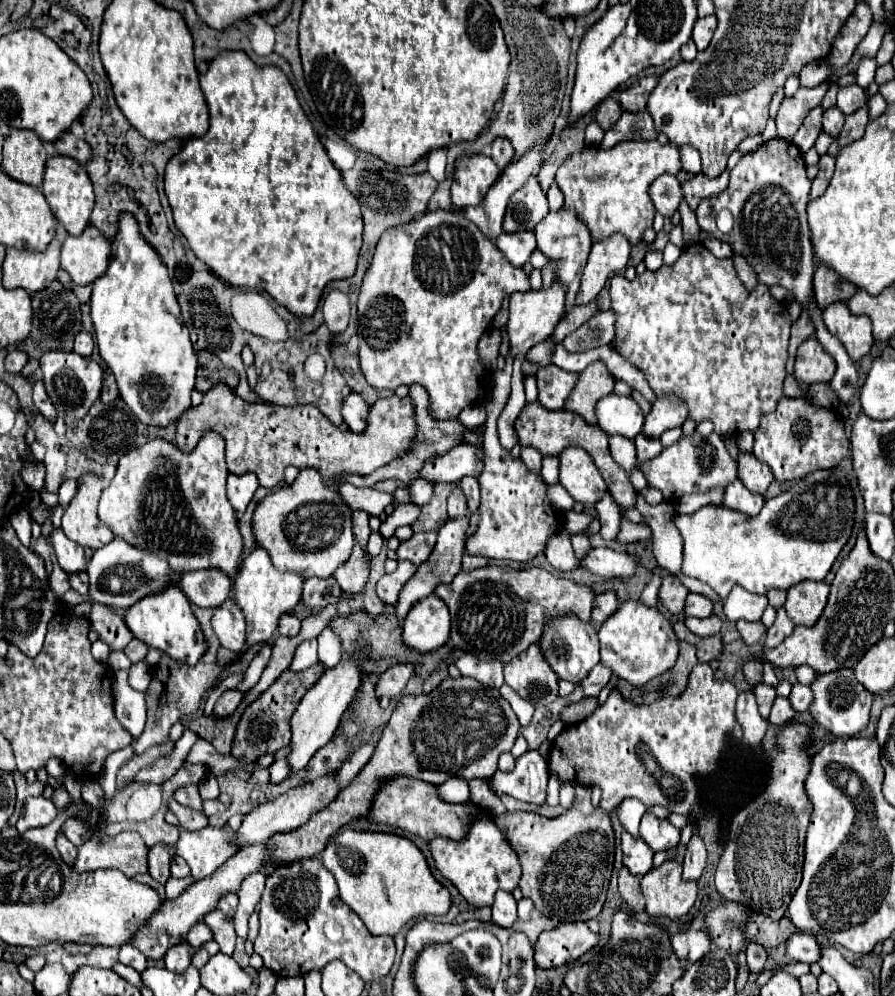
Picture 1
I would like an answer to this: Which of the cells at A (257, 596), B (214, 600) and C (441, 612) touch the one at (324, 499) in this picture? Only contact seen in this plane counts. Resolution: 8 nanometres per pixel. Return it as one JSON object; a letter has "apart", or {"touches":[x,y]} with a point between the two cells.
{"A":{"touches":[275,567]},"B":"apart","C":"apart"}

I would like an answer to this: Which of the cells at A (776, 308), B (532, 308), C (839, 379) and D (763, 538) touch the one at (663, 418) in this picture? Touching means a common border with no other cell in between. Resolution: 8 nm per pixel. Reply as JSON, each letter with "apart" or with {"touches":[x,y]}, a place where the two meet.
{"A":{"touches":[678,399]},"B":"apart","C":"apart","D":"apart"}

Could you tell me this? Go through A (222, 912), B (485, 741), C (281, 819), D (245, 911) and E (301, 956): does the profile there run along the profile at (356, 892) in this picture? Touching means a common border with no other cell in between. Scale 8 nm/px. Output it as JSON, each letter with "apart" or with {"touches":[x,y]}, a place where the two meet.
{"A":"apart","B":{"touches":[327,841]},"C":"apart","D":"apart","E":{"touches":[348,906]}}

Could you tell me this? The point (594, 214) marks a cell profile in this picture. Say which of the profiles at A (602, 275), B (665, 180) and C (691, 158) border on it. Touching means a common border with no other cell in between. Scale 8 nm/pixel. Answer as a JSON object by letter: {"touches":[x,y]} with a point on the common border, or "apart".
{"A":{"touches":[616,233]},"B":{"touches":[650,184]},"C":{"touches":[679,157]}}

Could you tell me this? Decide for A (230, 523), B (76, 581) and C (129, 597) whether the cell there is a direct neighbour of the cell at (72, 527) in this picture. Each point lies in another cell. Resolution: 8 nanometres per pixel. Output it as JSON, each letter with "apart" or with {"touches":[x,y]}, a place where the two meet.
{"A":{"touches":[98,516]},"B":"apart","C":{"touches":[104,545]}}

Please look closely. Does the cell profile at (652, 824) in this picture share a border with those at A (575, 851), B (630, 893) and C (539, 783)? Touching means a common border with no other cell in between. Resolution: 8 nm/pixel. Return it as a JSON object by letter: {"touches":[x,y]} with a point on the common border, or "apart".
{"A":"apart","B":"apart","C":"apart"}

